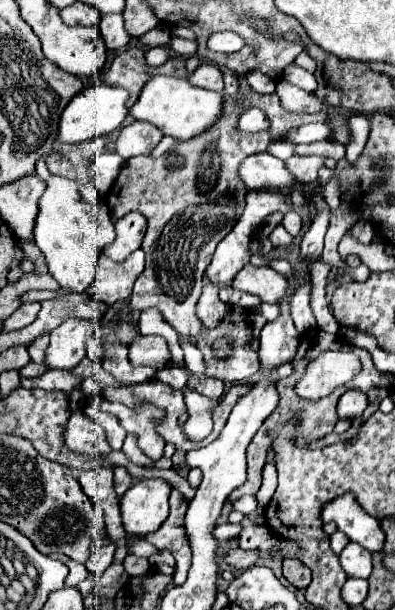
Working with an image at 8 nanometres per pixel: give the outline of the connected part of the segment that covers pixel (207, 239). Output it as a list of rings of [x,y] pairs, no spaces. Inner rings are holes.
[[[238,76],[238,84],[238,94],[234,98],[224,96],[222,116],[206,132],[190,140],[178,140],[164,158],[130,158],[118,174],[118,184],[114,182],[106,196],[106,204],[114,218],[136,210],[148,220],[148,232],[142,242],[142,250],[146,252],[146,268],[134,284],[128,308],[132,312],[158,308],[178,336],[188,338],[188,342],[194,346],[198,342],[198,334],[204,330],[196,316],[202,276],[218,242],[234,228],[246,206],[244,198],[248,190],[242,186],[238,176],[242,160],[258,152],[268,152],[268,146],[284,140],[292,128],[306,122],[324,120],[322,114],[310,116],[284,110],[276,94],[254,92],[248,86],[246,76]],[[250,108],[260,108],[266,114],[270,120],[268,130],[256,134],[238,130],[238,118]]]

